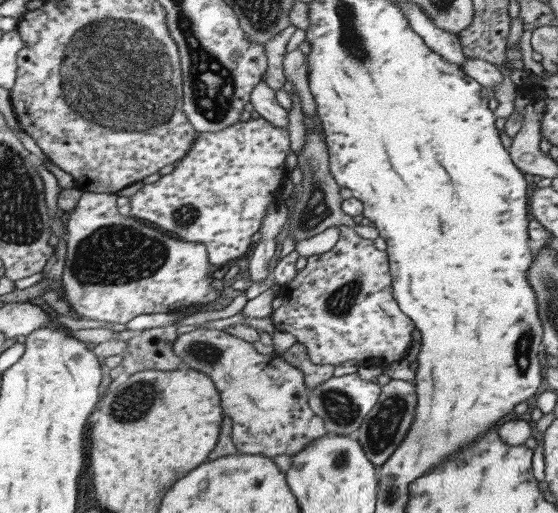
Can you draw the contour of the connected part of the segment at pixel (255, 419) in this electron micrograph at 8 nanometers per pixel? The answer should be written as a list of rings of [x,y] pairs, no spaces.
[[[196,329],[180,334],[172,342],[172,350],[183,363],[182,368],[202,372],[212,380],[224,414],[232,418],[232,444],[238,453],[264,455],[271,459],[280,454],[293,456],[306,448],[312,439],[328,433],[323,421],[308,406],[309,392],[303,384],[303,375],[283,362],[280,356],[258,354],[244,339],[216,329]]]

